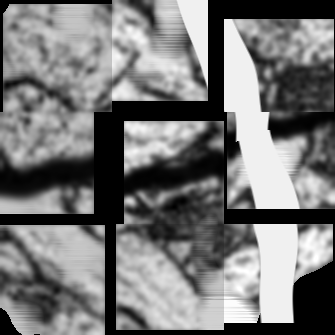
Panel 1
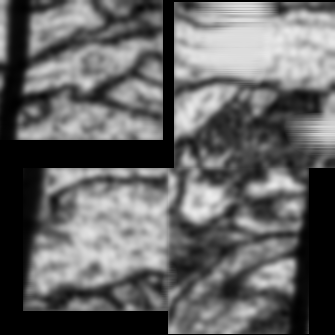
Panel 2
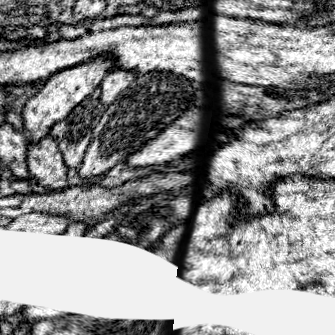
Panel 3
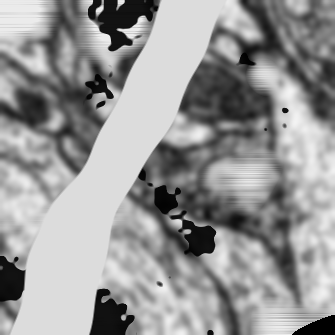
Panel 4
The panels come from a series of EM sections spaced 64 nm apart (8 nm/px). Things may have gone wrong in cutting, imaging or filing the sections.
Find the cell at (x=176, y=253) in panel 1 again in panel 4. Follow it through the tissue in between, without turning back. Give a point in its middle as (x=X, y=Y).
(x=228, y=49)

